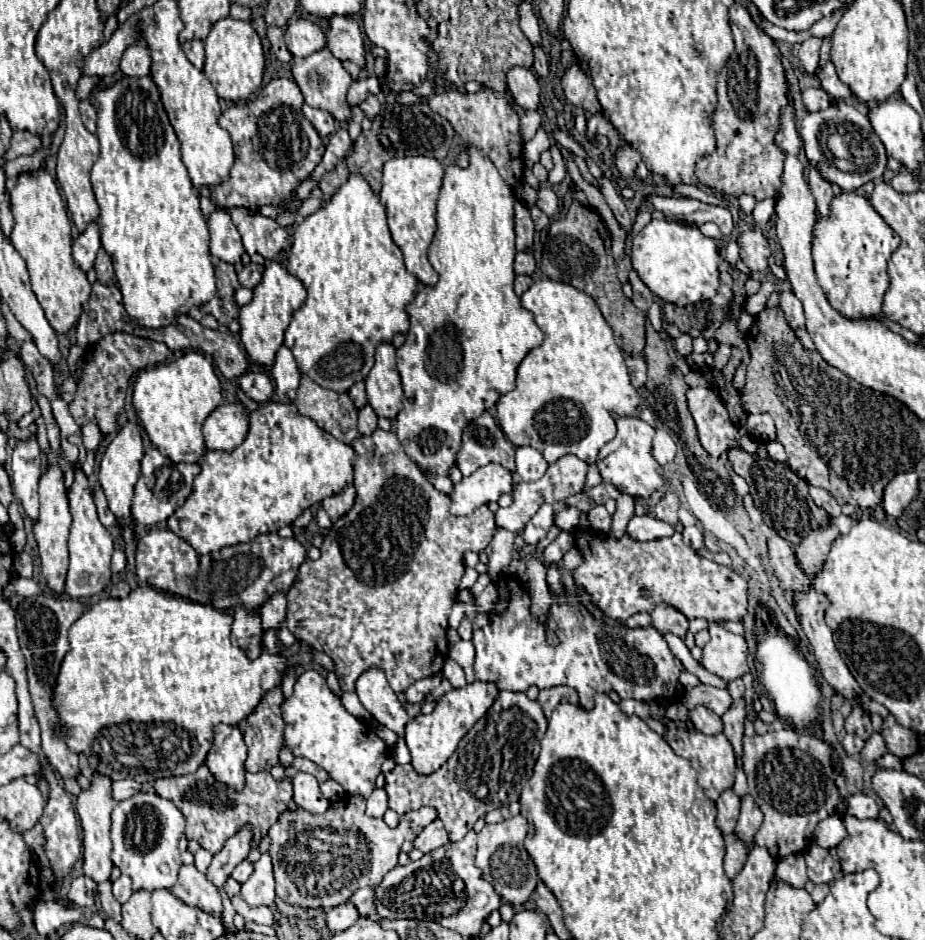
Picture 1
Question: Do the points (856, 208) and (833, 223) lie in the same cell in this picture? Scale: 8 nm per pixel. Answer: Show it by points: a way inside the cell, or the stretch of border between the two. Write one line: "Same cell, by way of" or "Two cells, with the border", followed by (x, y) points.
Same cell, by way of (837, 223)

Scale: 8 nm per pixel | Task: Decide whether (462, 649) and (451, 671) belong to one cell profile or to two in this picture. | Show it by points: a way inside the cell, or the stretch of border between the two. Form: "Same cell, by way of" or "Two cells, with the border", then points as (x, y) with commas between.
Two cells, with the border (449, 657), (451, 659), (454, 659), (462, 667), (467, 683)

